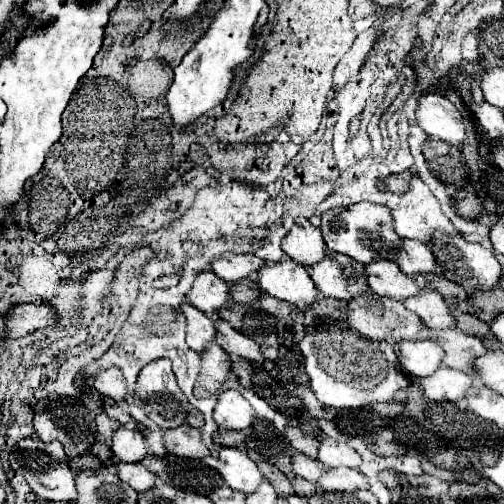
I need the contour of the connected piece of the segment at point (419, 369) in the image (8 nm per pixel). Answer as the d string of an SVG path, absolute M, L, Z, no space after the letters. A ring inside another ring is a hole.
M403 341L399 345L399 367L411 379L431 377L443 361L443 349L435 341Z

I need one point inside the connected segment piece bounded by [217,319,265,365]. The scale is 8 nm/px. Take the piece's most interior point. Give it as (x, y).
(236, 344)

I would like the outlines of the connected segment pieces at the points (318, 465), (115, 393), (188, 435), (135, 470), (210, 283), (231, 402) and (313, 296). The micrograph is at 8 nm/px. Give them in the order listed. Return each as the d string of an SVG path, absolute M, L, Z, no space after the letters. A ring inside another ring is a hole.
M299 453L299 455L293 455L293 471L295 471L299 477L315 483L317 477L321 477L323 471L327 471L327 469L325 469L325 465L323 465L321 461L311 459L311 457Z
M111 367L107 371L101 371L99 375L95 375L95 389L101 393L101 395L107 395L111 397L113 401L121 403L125 401L125 395L127 395L127 383L125 383L125 377L119 369Z
M187 423L175 429L163 431L163 441L171 455L177 455L183 459L205 459L211 455L211 451L201 439L201 431L195 427L189 427Z
M119 463L117 473L135 491L149 491L157 485L157 479L159 479L155 473L145 469L143 463Z
M203 271L195 279L191 293L187 293L187 301L201 309L207 315L215 315L229 301L229 285L215 277L213 271Z
M225 391L221 393L213 417L221 429L231 429L231 431L245 431L251 429L255 421L255 411L249 405L247 399L239 391Z
M291 259L283 263L263 265L259 277L255 277L255 283L259 283L259 287L271 297L293 303L299 309L307 309L317 299L321 299L321 293L307 269L295 265Z

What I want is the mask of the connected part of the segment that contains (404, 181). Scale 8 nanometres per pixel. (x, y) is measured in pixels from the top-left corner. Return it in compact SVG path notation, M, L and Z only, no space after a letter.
M403 171L403 173L397 173L397 175L389 175L385 179L385 185L391 193L405 193L409 183L411 183L411 171Z

